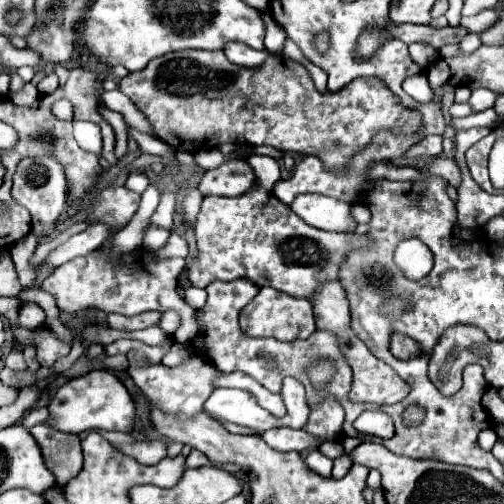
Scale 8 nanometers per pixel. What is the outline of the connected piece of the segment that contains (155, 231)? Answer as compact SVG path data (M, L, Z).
M147 226L145 230L145 240L143 240L143 246L149 248L149 250L161 250L165 244L167 244L167 238L169 238L169 230L161 230L161 228L155 228L155 226Z

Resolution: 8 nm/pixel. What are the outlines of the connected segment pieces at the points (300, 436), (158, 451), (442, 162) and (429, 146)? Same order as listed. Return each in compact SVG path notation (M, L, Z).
M271 428L265 434L261 434L261 438L275 450L281 452L301 452L309 446L319 446L323 440L307 434L305 430L293 430L293 428Z
M151 440L151 442L133 442L133 444L119 444L115 446L117 452L135 458L139 464L151 466L157 464L167 456L167 444L163 440Z
M437 158L433 164L429 164L429 172L445 178L453 188L459 188L461 184L461 170L451 158Z
M425 136L417 146L413 146L409 152L407 152L407 158L413 158L413 156L419 156L419 154L431 154L431 156L439 156L443 152L443 146L441 146L443 138L441 136Z

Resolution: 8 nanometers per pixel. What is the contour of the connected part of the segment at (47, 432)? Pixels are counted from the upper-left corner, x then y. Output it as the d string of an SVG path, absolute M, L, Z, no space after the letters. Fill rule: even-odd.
M45 424L33 426L29 432L39 442L43 458L53 470L59 486L65 486L71 478L75 478L81 472L83 453L79 436L59 432Z

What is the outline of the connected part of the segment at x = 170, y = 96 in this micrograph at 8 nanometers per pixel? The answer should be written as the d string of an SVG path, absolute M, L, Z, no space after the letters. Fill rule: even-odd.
M179 50L179 52L169 52L165 56L159 56L159 58L153 58L147 68L143 70L137 70L137 72L131 72L127 74L121 82L119 82L119 88L121 92L149 118L151 126L153 126L153 132L157 138L161 138L163 142L167 142L169 146L173 146L175 150L183 150L183 152L199 152L199 150L209 150L213 146L217 146L219 142L233 142L233 144L243 144L243 146L259 146L259 144L265 144L265 146L273 146L277 150L283 150L283 152L295 152L295 154L311 154L311 156L317 156L325 170L333 172L333 174L345 174L345 170L349 168L349 164L353 162L353 158L363 152L371 142L373 138L379 134L379 132L393 132L397 136L413 136L417 132L421 132L425 128L425 122L423 122L423 116L421 112L417 110L411 110L411 108L405 108L403 102L383 84L381 78L355 78L353 82L349 82L343 90L331 94L331 92L317 92L317 88L313 86L313 80L307 72L305 66L301 66L299 62L287 58L287 68L285 68L285 54L283 52L271 52L267 56L267 60L257 66L257 68L245 68L245 66L235 66L233 62L229 62L223 54L223 50Z

